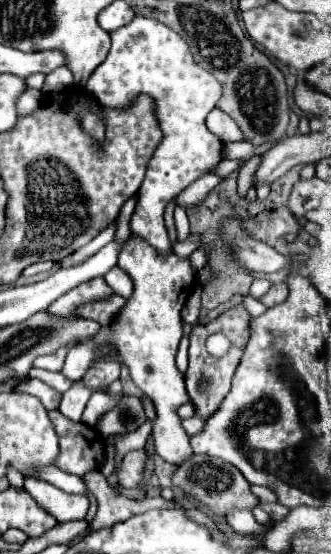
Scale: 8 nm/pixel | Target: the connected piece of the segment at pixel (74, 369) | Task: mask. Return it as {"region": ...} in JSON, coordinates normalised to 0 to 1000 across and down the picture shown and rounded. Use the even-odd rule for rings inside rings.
{"region":[[[266,617],[242,621],[242,625],[218,625],[205,632],[187,675],[211,686],[242,686],[260,675],[260,668],[278,661],[284,635],[290,635],[290,625],[266,621]]]}

